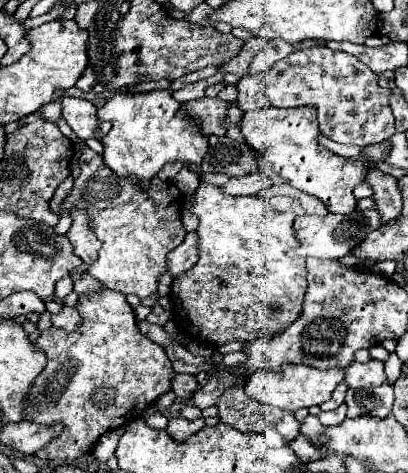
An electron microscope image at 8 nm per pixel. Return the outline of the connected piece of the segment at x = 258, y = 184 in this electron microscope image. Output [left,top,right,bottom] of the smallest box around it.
[221,173,271,197]

